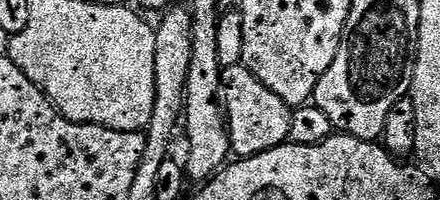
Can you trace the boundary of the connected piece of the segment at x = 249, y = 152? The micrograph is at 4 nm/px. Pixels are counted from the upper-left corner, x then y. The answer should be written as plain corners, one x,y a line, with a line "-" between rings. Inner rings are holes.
247,64
229,66
223,70
223,80
227,82
227,126
231,131
231,151
236,158
256,157
279,145
288,144
291,135
292,106
281,99

